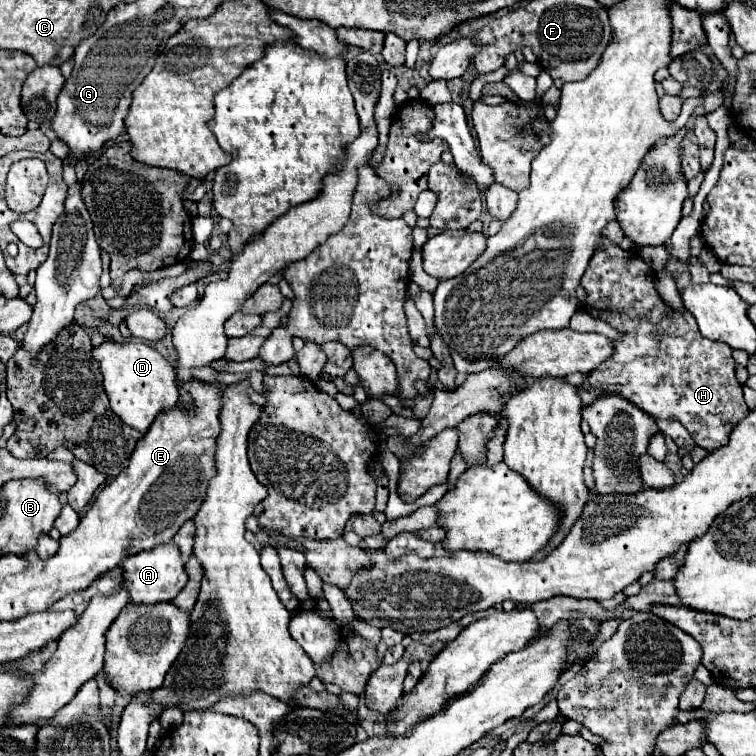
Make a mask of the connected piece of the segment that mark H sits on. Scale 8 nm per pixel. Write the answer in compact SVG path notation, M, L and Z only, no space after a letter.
M609 239L599 243L581 279L587 291L583 309L625 331L625 335L615 341L615 355L591 371L583 387L579 387L581 401L587 405L601 393L619 393L633 399L637 407L653 417L679 419L699 447L715 451L727 445L733 427L749 415L743 401L743 385L735 379L731 347L721 341L705 339L697 329L695 317L693 331L675 331L675 339L660 339L667 334L665 327L669 325L667 315L671 309L659 303L653 273L655 271L635 253L623 251Z

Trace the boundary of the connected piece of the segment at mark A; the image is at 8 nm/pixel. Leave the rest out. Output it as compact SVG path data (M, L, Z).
M163 543L153 547L151 551L141 551L137 555L129 555L123 559L123 577L127 579L127 589L131 591L133 603L159 603L171 601L187 583L187 571L183 565L181 551L175 543Z

